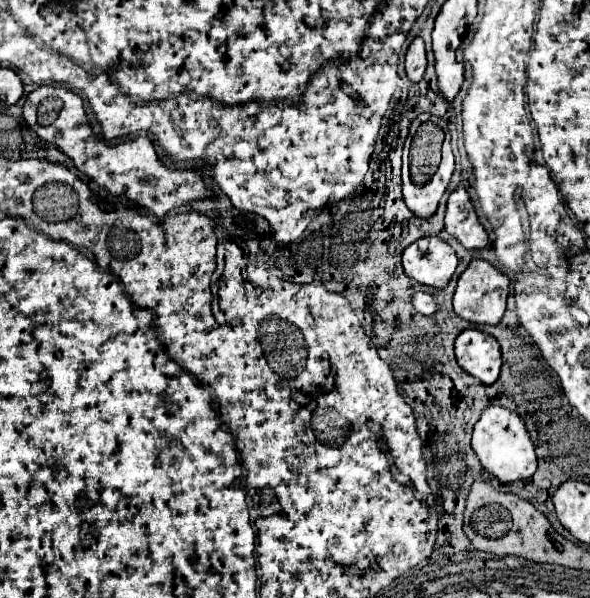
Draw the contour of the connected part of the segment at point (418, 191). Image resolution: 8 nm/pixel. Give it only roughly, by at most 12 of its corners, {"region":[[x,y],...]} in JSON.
{"region":[[447,135],[441,167],[425,185],[403,175],[403,199],[419,219],[433,217],[453,173]]}

